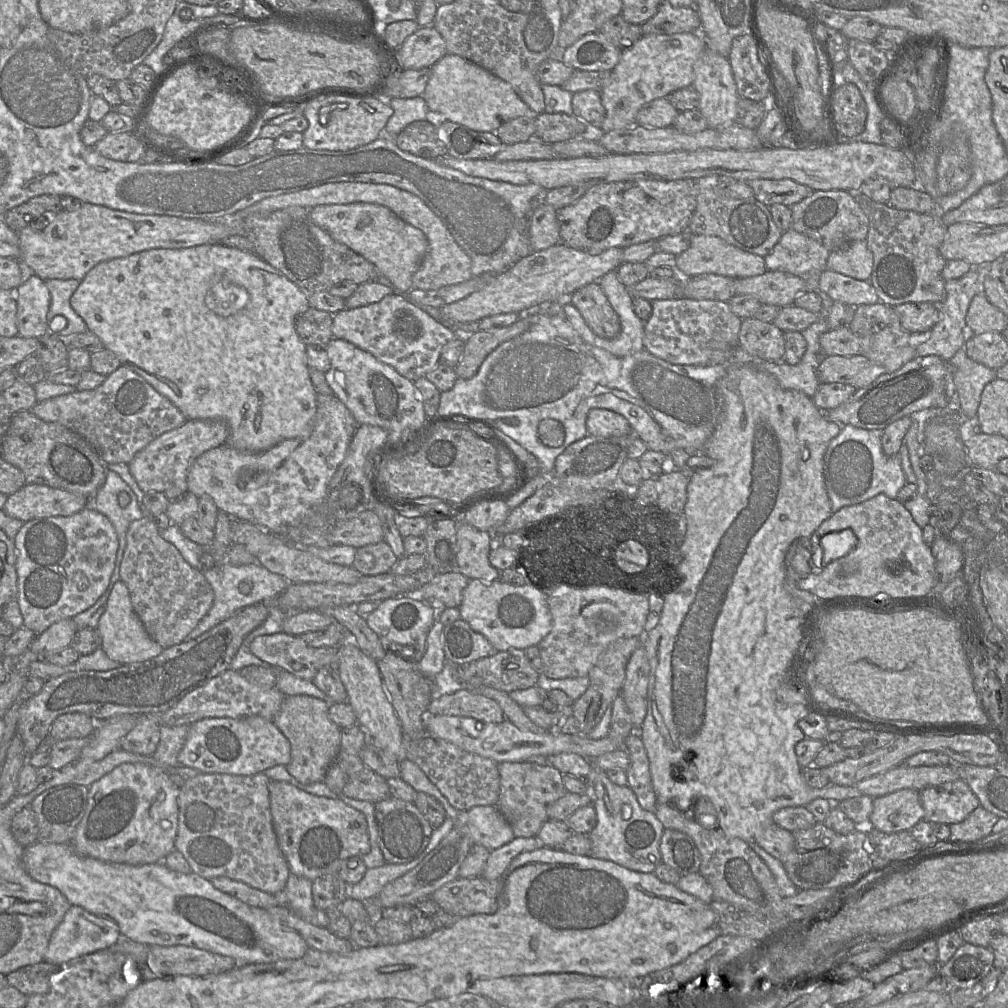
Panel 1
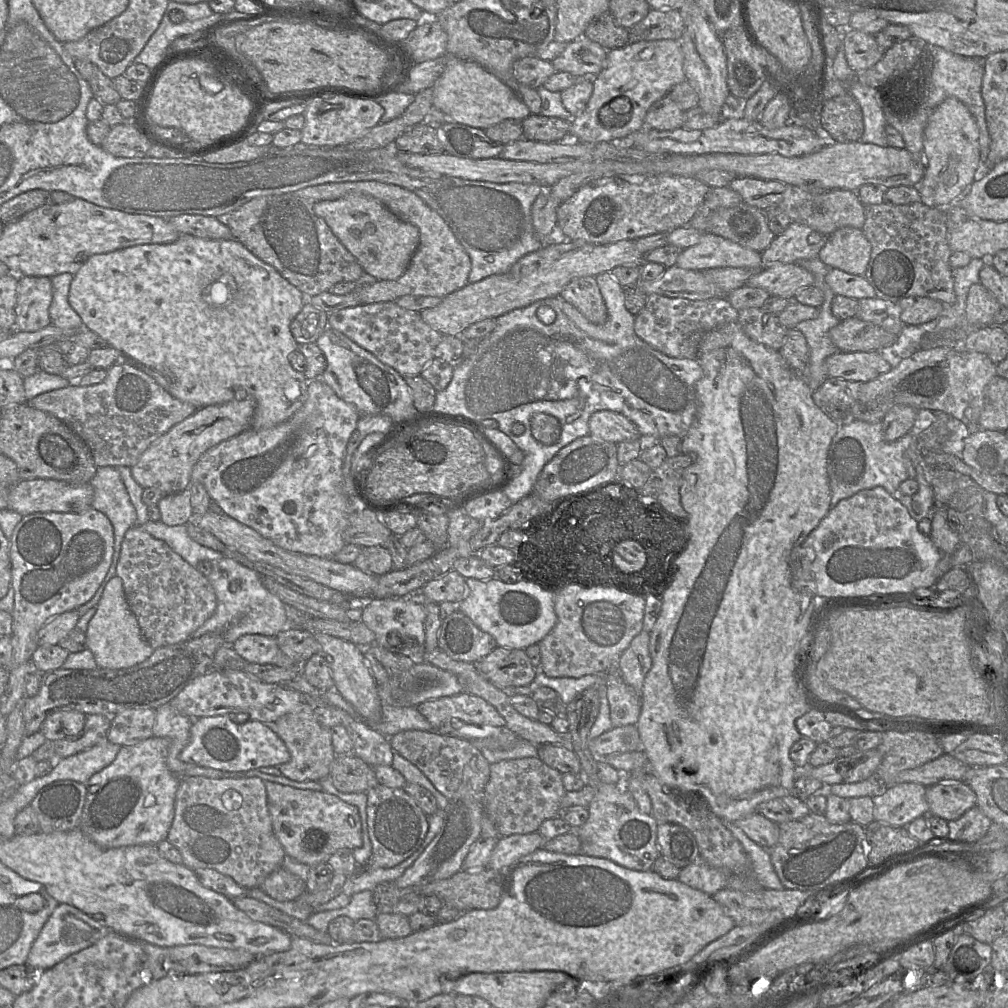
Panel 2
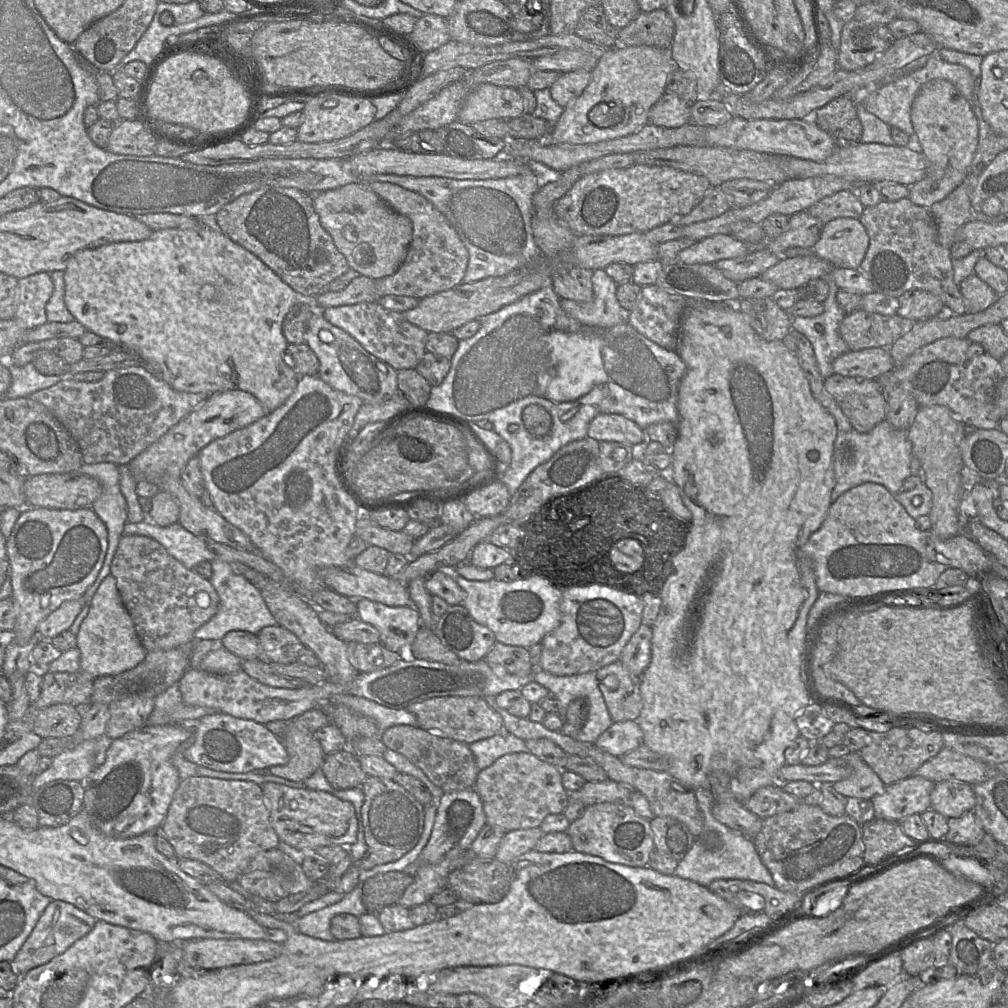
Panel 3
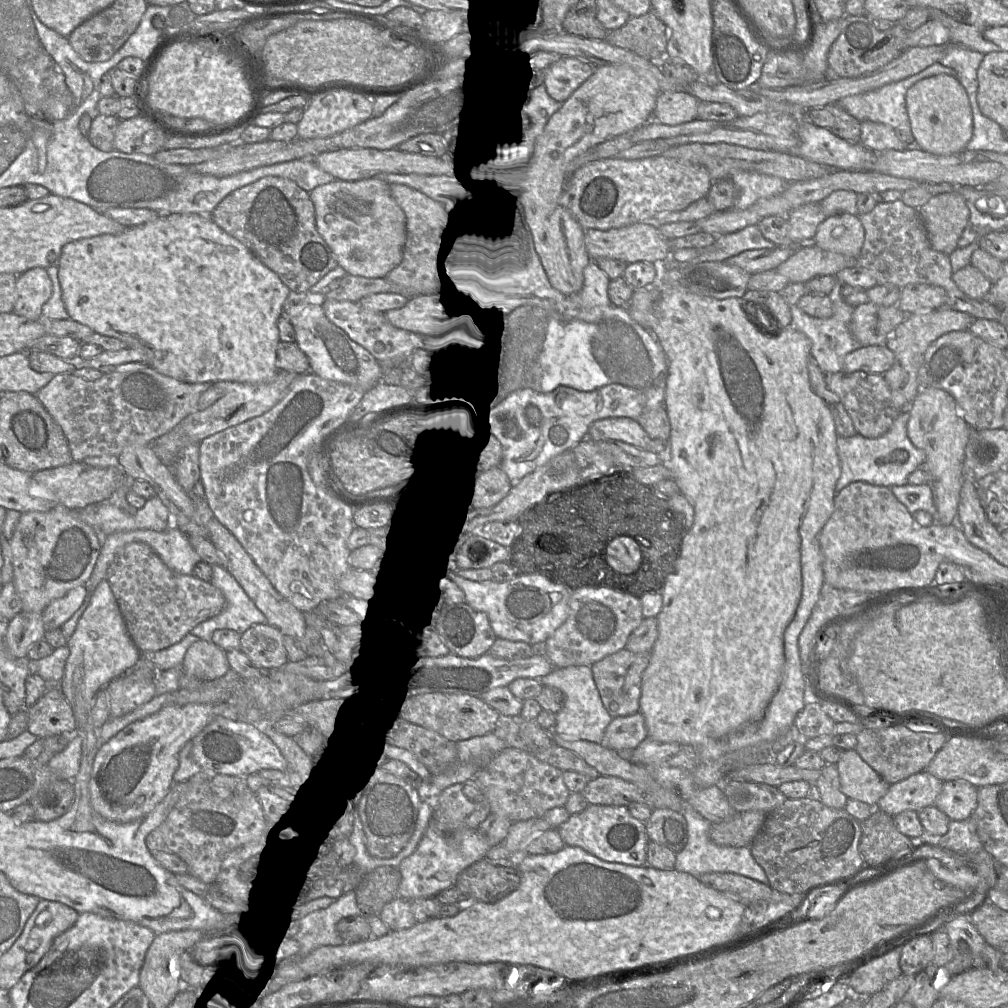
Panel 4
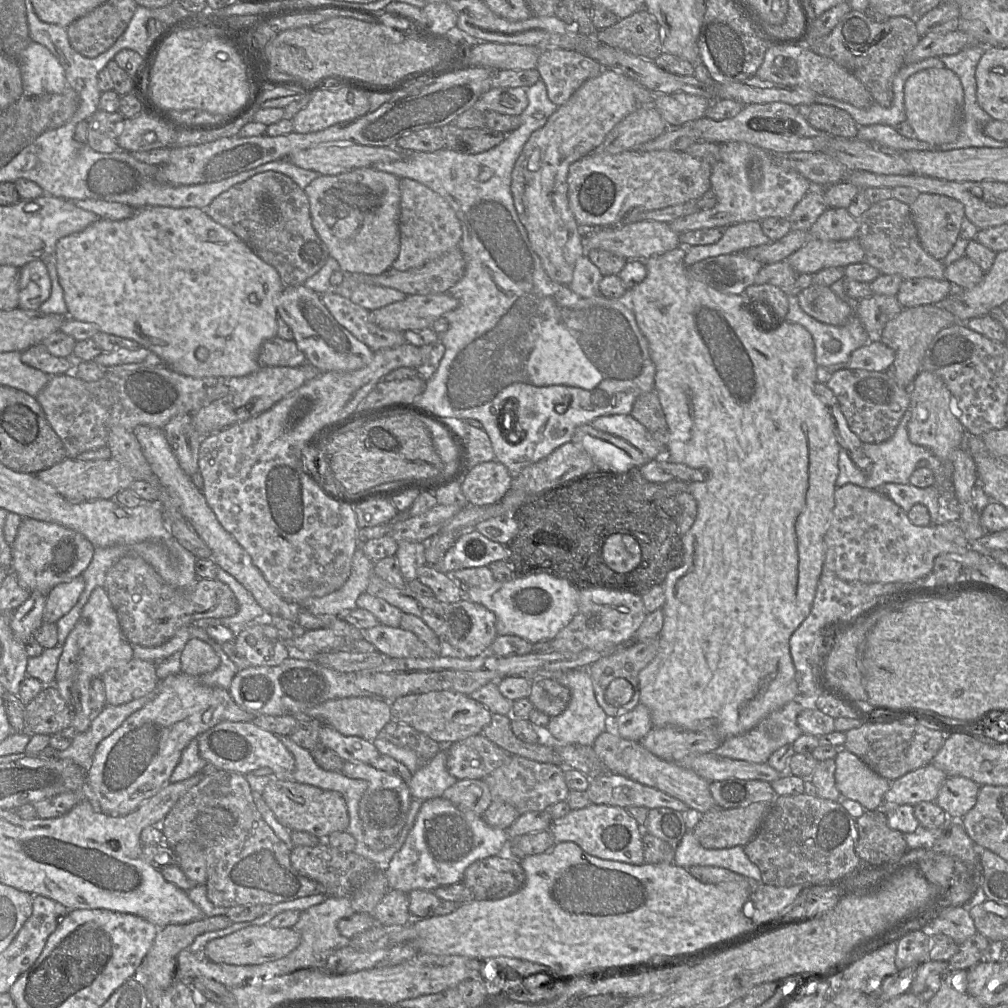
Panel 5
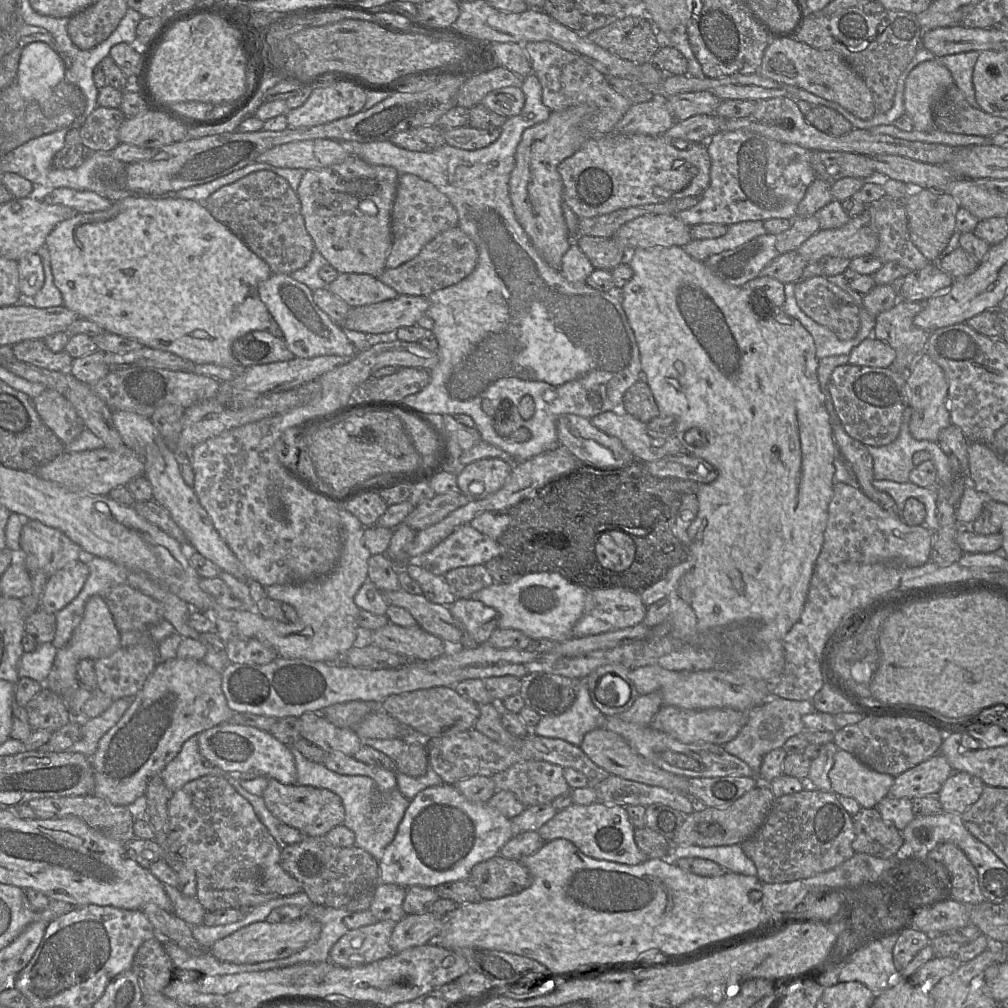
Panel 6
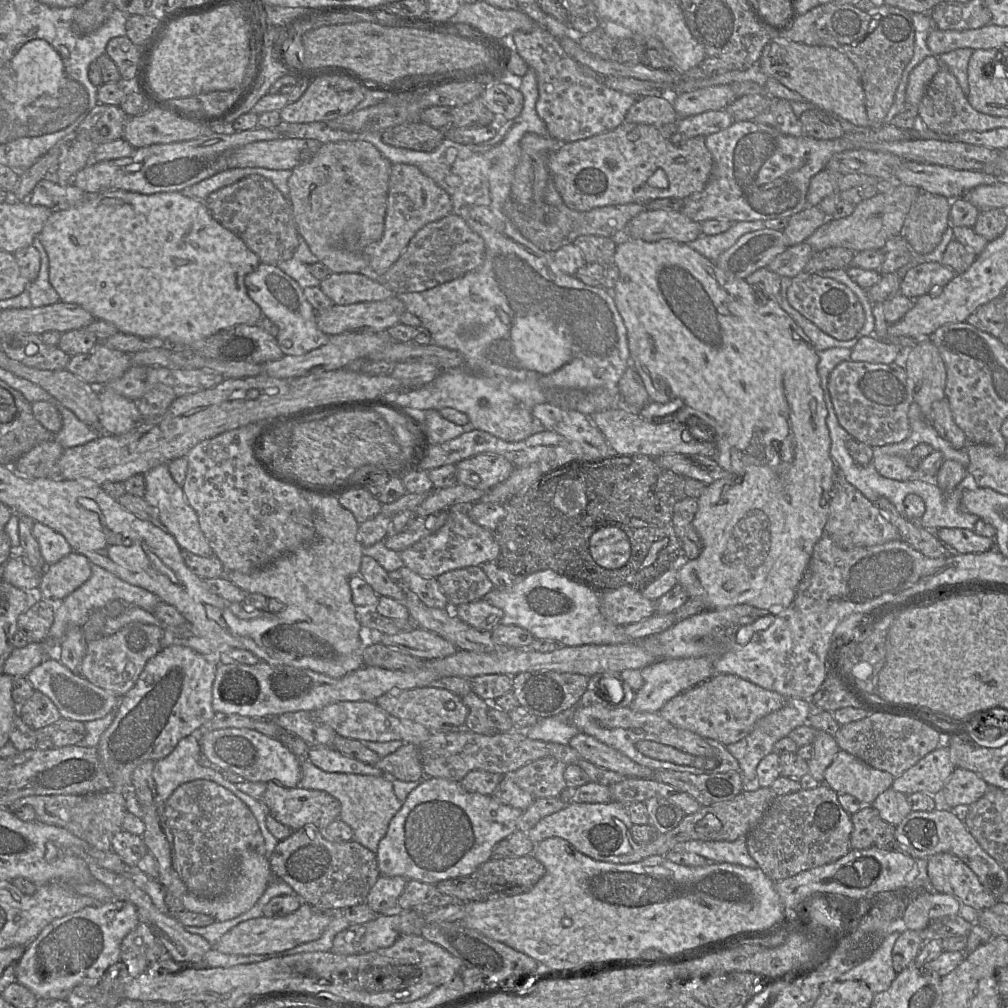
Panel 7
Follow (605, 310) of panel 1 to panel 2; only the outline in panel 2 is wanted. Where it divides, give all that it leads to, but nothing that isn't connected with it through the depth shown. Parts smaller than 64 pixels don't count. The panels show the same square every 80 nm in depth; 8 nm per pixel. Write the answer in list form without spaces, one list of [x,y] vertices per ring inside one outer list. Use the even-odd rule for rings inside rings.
[[[593,276],[572,279],[559,297],[577,308],[590,322],[604,324],[607,321],[607,307]]]

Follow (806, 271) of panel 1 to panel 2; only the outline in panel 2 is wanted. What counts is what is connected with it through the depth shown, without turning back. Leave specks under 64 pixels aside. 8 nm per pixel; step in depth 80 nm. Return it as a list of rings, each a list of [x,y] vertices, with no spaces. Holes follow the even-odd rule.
[[[795,219],[787,229],[775,236],[771,244],[761,252],[763,267],[774,263],[792,264],[818,257],[827,236]]]

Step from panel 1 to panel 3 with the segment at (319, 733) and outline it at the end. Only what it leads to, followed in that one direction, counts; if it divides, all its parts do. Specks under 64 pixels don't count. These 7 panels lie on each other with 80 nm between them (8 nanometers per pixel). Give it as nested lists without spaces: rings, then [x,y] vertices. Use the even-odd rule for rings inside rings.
[[[299,720],[287,722],[286,732],[281,739],[287,749],[289,761],[285,765],[271,766],[275,776],[296,782],[305,782],[315,771],[322,768],[325,753],[313,732]]]

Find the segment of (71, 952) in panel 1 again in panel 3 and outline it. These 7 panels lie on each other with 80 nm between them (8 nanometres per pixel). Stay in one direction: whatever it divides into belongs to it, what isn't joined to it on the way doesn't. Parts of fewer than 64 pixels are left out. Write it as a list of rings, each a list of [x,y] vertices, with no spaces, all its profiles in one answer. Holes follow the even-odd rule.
[[[59,900],[51,901],[41,914],[34,930],[18,951],[10,967],[18,978],[31,969],[44,965],[65,952],[77,940],[87,935],[97,920],[70,903]]]

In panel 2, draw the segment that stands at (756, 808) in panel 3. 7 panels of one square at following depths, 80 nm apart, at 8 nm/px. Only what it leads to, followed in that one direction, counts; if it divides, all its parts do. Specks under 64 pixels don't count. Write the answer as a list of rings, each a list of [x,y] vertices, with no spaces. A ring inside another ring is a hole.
[[[793,795],[778,797],[763,802],[759,804],[756,812],[778,824],[800,819],[811,813],[805,800],[801,800]]]

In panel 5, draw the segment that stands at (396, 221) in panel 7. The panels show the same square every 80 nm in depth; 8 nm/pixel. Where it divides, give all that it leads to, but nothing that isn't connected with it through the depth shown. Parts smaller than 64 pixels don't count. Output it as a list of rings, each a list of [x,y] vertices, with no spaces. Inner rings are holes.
[[[401,178],[400,189],[400,251],[391,268],[406,271],[417,268],[460,246],[460,221],[449,203],[438,193],[410,178]]]

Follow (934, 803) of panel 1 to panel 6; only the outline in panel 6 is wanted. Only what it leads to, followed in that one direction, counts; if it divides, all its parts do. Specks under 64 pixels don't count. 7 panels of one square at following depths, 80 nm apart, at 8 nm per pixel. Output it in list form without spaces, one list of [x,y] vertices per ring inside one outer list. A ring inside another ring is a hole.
[[[953,772],[942,785],[938,800],[943,811],[962,814],[981,796],[984,782],[967,772]]]

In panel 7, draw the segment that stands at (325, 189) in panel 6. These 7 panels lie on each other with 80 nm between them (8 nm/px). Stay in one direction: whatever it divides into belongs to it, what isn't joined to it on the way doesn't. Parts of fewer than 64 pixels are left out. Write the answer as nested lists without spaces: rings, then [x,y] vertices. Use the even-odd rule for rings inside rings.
[[[352,140],[322,143],[308,161],[292,169],[288,179],[289,200],[298,233],[331,273],[359,273],[382,283],[382,275],[377,274],[367,262],[365,248],[380,240],[384,232],[392,165],[371,143]]]

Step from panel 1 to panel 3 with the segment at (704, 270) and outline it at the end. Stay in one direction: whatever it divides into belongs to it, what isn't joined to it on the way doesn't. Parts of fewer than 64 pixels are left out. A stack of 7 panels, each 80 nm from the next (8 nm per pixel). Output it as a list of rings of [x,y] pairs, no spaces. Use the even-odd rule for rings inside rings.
[[[716,234],[680,251],[676,260],[685,264],[714,264],[722,259],[733,259],[749,253],[748,245],[732,235]]]

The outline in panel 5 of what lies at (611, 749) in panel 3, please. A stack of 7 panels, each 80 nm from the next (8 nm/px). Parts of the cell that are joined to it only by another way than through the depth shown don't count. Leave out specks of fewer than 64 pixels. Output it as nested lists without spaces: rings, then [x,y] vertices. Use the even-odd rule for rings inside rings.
[[[641,703],[631,711],[610,719],[613,731],[621,738],[639,742],[653,727],[648,708]]]

